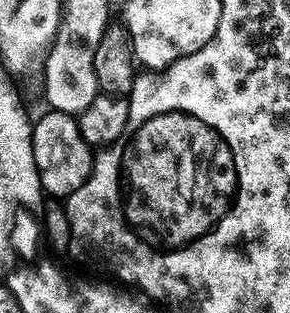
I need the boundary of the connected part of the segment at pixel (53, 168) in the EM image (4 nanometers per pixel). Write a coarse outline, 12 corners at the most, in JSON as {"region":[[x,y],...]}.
{"region":[[50,109],[33,128],[41,189],[64,200],[93,172],[78,119]]}

